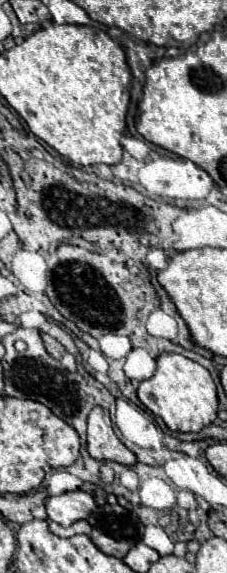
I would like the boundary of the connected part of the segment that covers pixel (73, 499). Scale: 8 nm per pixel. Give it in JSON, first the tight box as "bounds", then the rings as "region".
{"bounds":[45,490,95,526],"region":[[[75,490],[75,492],[65,492],[61,496],[47,498],[45,506],[47,506],[49,520],[61,526],[71,526],[73,522],[91,516],[91,512],[95,510],[95,500],[91,494],[83,490]]]}

